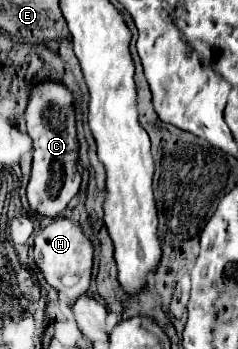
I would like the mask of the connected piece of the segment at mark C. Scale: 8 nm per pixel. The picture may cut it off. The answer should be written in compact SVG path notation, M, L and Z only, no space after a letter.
M57 83L37 85L31 93L25 119L27 133L31 135L35 147L31 179L27 185L27 201L39 215L55 219L65 211L67 203L77 195L81 185L81 173L77 171L77 135L71 91Z

